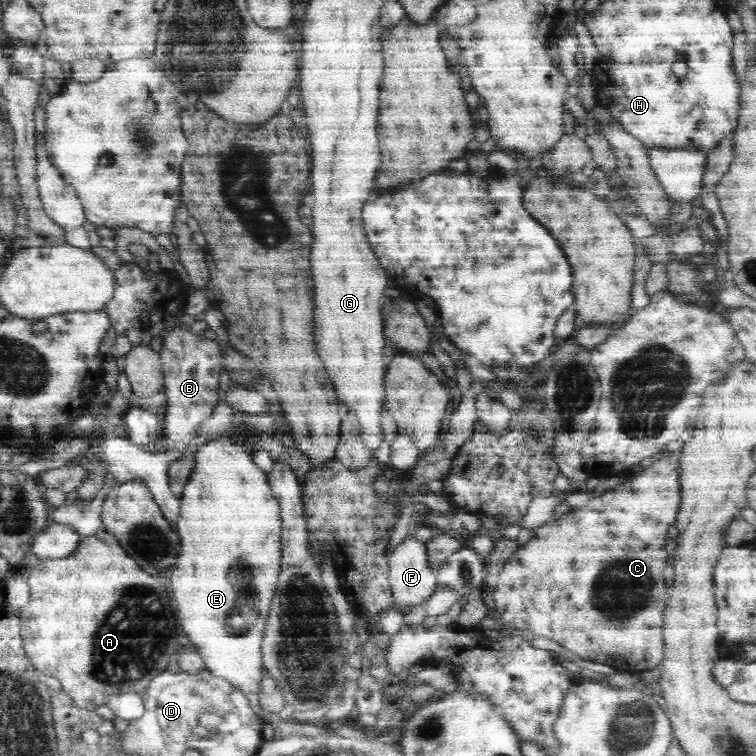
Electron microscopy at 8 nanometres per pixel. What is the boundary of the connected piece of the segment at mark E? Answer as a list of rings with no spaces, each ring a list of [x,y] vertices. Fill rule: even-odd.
[[[230,440],[210,441],[196,451],[198,470],[186,485],[176,520],[181,551],[174,573],[167,574],[176,596],[182,628],[202,659],[205,671],[225,680],[233,690],[250,698],[262,690],[264,680],[264,624],[281,573],[282,519],[278,500],[272,495],[267,476],[259,471],[252,456]]]

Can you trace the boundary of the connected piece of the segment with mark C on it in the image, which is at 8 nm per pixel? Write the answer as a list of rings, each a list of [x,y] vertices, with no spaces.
[[[677,453],[667,454],[667,457],[658,457],[646,465],[646,469],[633,475],[628,480],[618,484],[616,488],[607,491],[600,496],[588,498],[586,504],[580,508],[572,508],[566,514],[556,516],[555,513],[538,528],[534,529],[534,536],[524,545],[512,553],[512,556],[496,572],[497,586],[492,592],[495,600],[495,610],[500,615],[500,622],[514,630],[530,630],[536,636],[544,636],[568,650],[578,654],[584,660],[606,664],[618,671],[630,672],[630,674],[644,673],[654,669],[663,661],[663,622],[665,606],[671,583],[664,577],[666,568],[666,551],[664,549],[668,538],[668,527],[675,522],[675,514],[680,500],[680,488],[678,482],[678,457]]]

